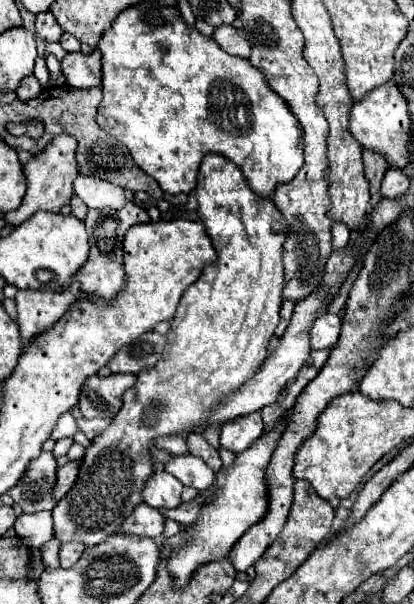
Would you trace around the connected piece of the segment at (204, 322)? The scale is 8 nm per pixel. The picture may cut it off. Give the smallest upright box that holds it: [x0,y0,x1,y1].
[52,153,288,547]

